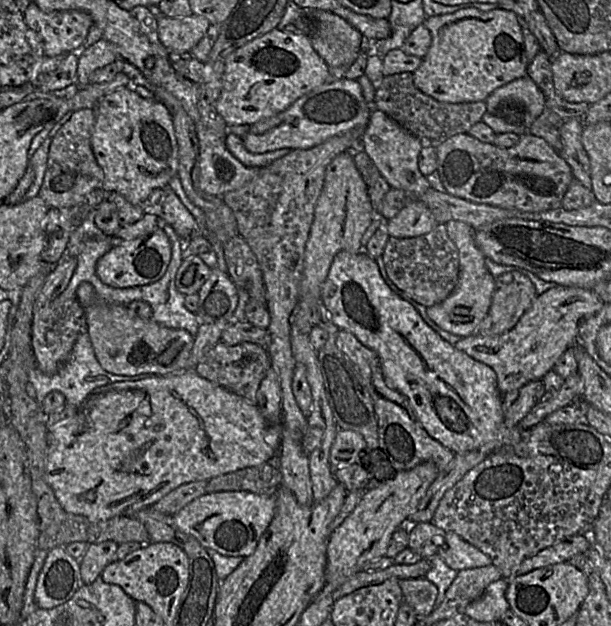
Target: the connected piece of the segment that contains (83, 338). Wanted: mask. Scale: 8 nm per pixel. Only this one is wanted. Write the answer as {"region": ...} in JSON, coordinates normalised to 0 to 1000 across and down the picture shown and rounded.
{"region":[[[134,530],[121,553],[111,575],[101,583],[93,596],[87,599],[69,599],[64,601],[62,615],[56,623],[57,637],[67,644],[72,634],[85,626],[95,625],[108,636],[108,641],[124,650],[136,645],[141,637],[160,620],[172,617],[183,610],[201,610],[201,609],[224,609],[237,604],[247,604],[257,601],[257,597],[239,596],[221,601],[190,599],[172,593],[157,573],[146,535],[141,530]]]}

